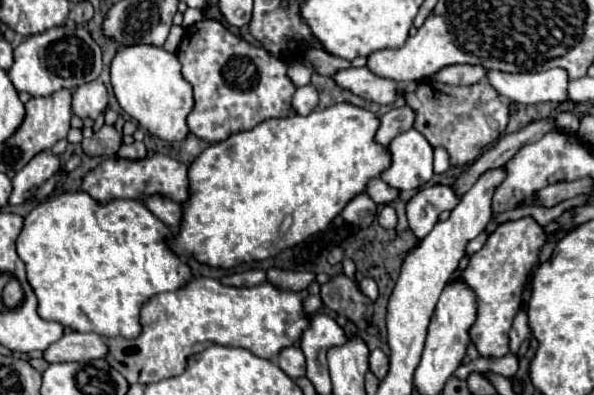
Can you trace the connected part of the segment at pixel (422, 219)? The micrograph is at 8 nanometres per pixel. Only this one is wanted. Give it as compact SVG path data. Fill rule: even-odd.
M444 184L424 186L406 204L406 216L412 232L418 238L424 238L438 222L438 214L444 210L452 210L456 204L458 196L452 192L450 186Z

